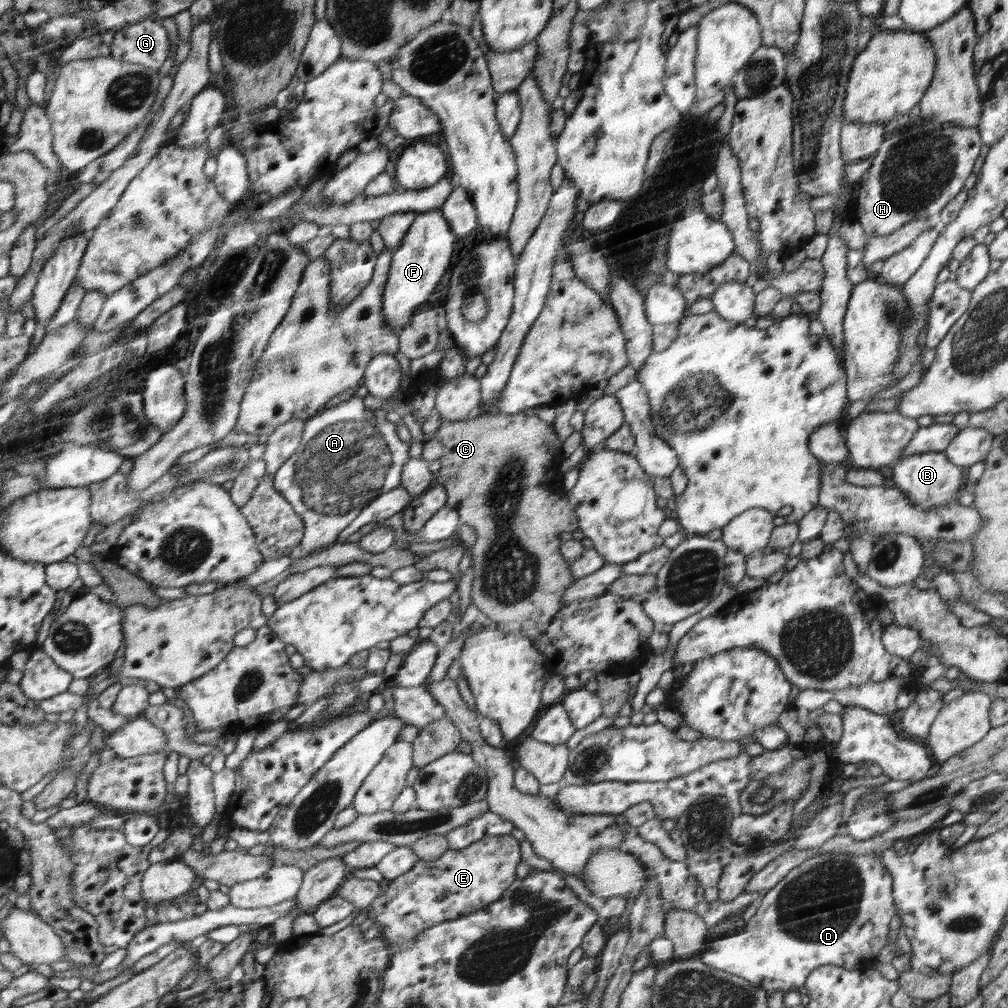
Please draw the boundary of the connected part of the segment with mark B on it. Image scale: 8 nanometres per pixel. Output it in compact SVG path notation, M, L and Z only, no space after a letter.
M944 451L918 453L894 462L890 484L904 491L910 503L922 509L932 509L938 505L950 505L950 500L954 500L952 496L958 494L958 490L962 488L964 469L962 466L956 466Z

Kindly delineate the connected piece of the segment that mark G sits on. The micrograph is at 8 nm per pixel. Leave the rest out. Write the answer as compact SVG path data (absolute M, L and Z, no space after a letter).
M148 17L117 31L111 47L113 56L126 63L142 64L158 70L170 58L172 40L163 19Z

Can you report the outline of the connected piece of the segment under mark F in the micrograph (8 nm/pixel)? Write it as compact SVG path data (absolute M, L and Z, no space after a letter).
M441 209L430 210L416 215L411 230L398 250L392 253L391 266L388 274L387 288L383 294L383 312L390 329L400 332L410 322L412 314L416 314L418 306L428 300L444 272L450 266L450 254L454 252L454 236L451 224L444 218Z

